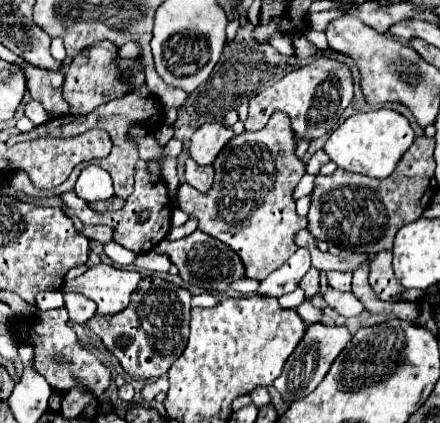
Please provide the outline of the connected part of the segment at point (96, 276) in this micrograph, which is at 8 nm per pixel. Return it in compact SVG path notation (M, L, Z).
M93 265L73 281L65 281L61 291L83 293L97 303L97 313L113 315L127 307L131 293L137 289L141 273L117 269L113 265Z

